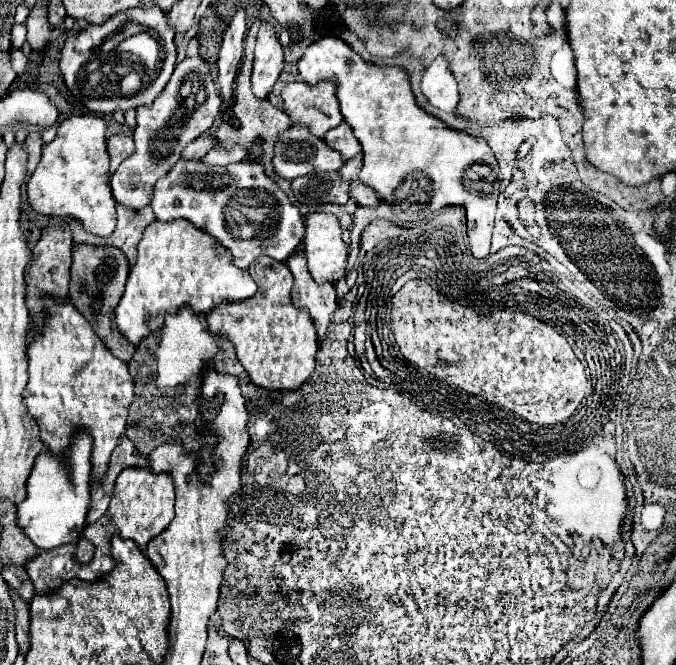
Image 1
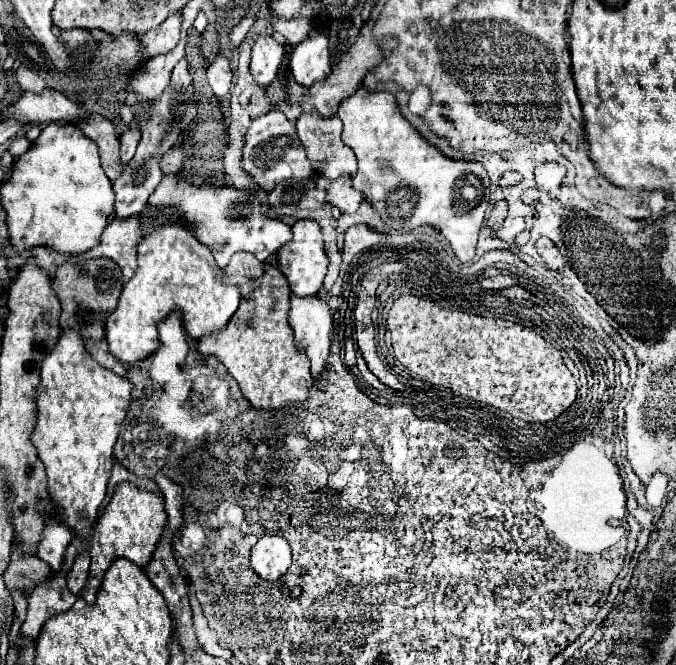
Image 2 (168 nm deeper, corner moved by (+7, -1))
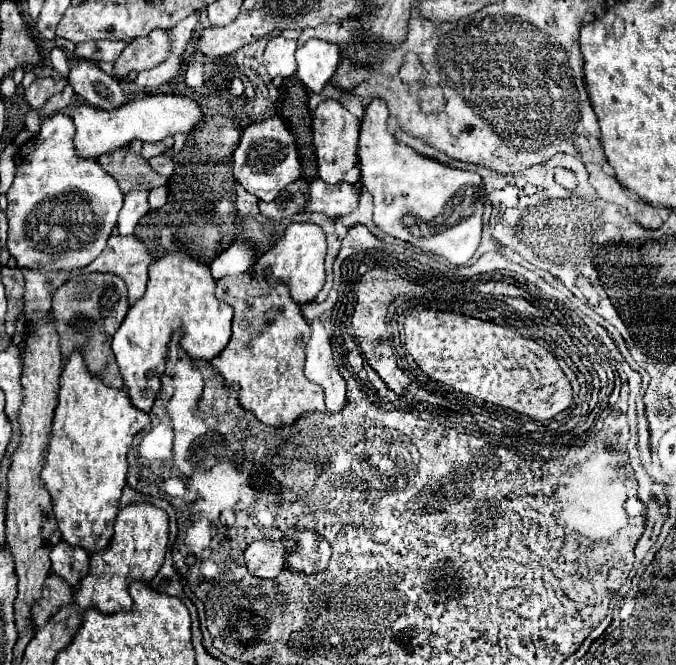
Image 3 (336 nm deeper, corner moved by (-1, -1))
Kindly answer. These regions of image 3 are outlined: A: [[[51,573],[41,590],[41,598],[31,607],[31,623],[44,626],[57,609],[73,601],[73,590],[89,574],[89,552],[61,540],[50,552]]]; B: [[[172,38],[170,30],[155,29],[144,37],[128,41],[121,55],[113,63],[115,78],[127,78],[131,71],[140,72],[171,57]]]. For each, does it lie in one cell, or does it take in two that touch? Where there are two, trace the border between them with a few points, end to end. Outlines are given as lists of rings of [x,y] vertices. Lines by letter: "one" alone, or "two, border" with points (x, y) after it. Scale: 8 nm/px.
A: two, border (51, 573), (55, 572), (61, 576), (73, 589)
B: one

